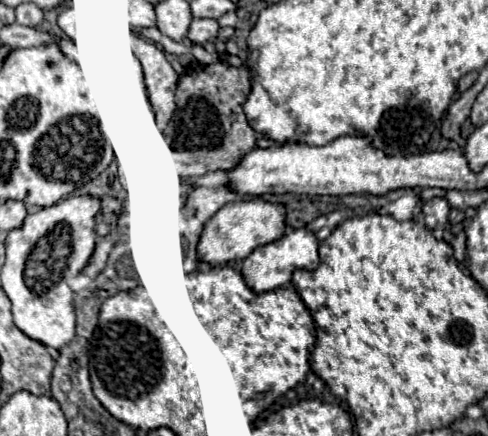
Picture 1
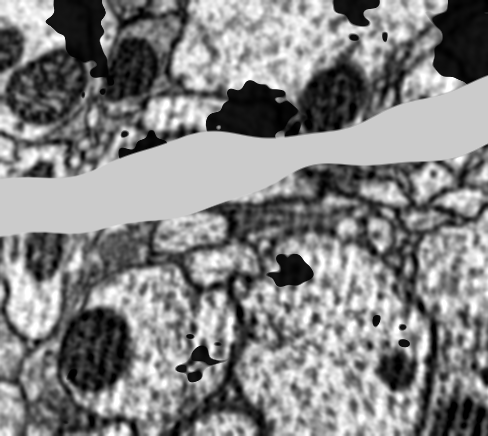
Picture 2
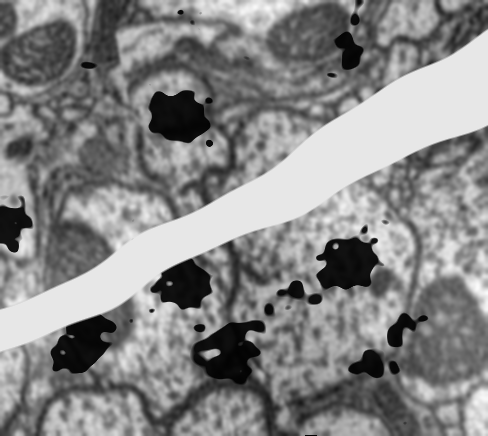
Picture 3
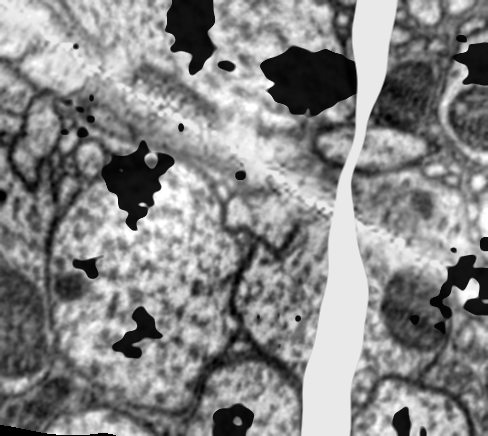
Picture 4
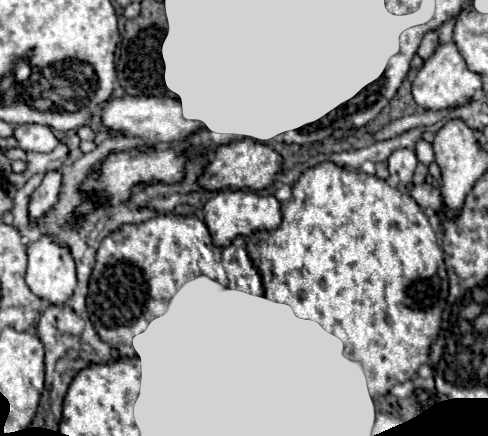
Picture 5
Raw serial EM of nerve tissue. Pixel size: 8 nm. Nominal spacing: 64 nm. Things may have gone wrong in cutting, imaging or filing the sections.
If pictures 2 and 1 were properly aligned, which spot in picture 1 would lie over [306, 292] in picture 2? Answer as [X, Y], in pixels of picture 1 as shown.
[362, 273]

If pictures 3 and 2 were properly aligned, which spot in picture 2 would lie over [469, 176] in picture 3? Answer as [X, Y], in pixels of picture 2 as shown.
[471, 238]

